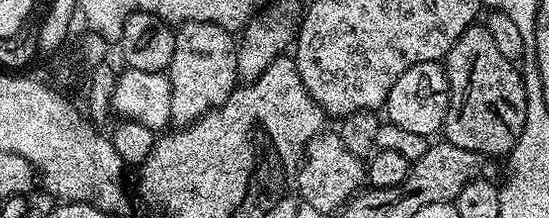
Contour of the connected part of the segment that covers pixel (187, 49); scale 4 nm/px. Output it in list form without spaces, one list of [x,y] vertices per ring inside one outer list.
[[[204,21],[182,22],[175,29],[175,50],[171,68],[166,70],[166,75],[171,81],[169,121],[172,126],[192,125],[210,109],[225,103],[240,80],[237,71],[237,41],[232,30]]]

